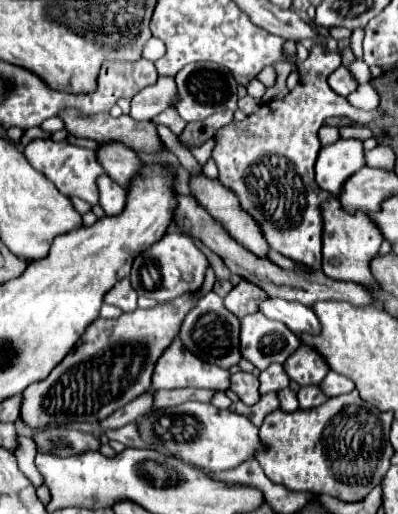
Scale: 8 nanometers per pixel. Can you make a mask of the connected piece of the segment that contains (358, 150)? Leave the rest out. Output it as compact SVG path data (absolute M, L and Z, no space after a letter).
M338 139L332 145L326 145L318 153L316 161L316 183L338 195L342 183L364 167L364 147L354 139Z

